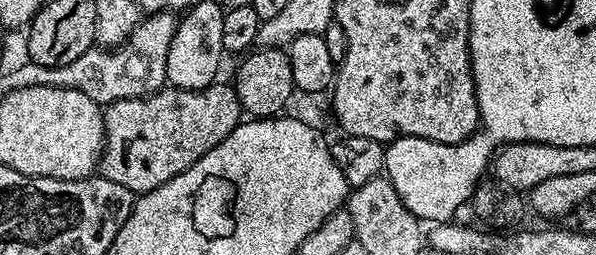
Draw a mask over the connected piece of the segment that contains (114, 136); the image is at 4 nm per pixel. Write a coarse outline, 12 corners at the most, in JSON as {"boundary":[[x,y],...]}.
{"boundary":[[167,85],[103,111],[102,178],[157,189],[221,145],[234,86]]}

